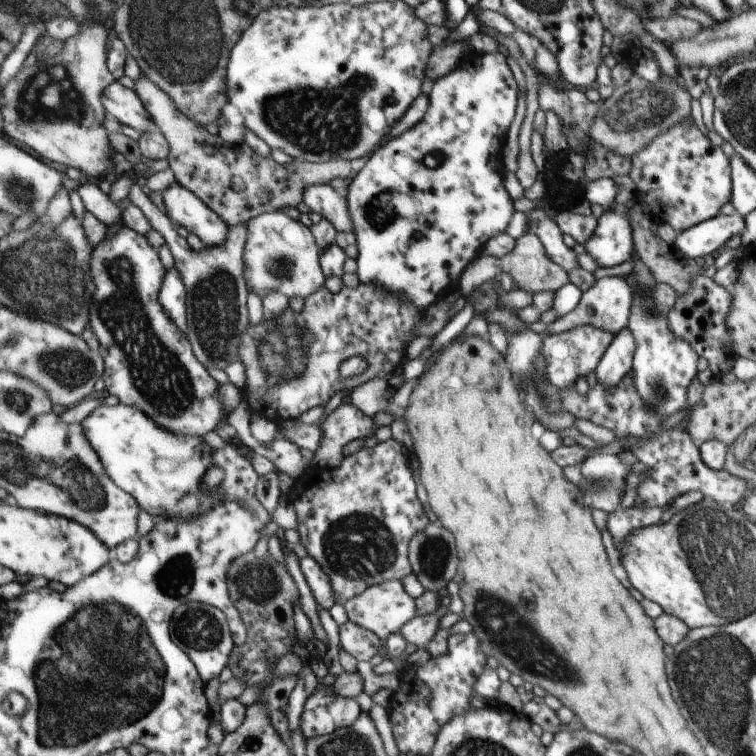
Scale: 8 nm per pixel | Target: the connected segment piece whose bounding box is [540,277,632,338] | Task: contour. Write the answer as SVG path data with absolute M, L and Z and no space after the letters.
M621 277L597 278L585 292L581 293L577 306L549 324L548 333L540 335L545 337L547 334L568 331L576 326L591 325L608 331L615 338L616 334L627 326L631 303L632 290Z

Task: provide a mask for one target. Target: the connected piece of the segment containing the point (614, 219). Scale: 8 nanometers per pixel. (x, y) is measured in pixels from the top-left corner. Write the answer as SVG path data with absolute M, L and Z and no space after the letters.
M625 206L607 209L599 218L593 234L583 245L599 267L621 264L632 258L632 228Z

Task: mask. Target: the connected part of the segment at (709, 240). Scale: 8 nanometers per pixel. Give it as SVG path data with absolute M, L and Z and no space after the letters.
M737 211L729 215L718 214L678 233L672 246L685 257L703 257L711 255L731 236L740 236L741 230L743 216Z

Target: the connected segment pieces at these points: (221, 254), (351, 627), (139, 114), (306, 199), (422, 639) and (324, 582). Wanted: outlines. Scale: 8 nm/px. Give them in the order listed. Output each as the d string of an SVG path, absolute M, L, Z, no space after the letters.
M134 185L129 199L147 215L153 229L164 235L173 254L175 266L185 281L188 292L186 333L196 358L204 367L218 368L222 371L231 362L242 361L239 357L242 345L239 338L243 332L251 333L245 309L248 290L242 277L242 248L246 239L247 224L228 227L228 234L220 245L204 246L201 250L194 251L189 246L189 241L175 230L177 226L172 218L168 214L163 214L149 200L141 186Z
M349 620L340 625L338 635L340 648L357 661L369 661L380 648L380 640L374 632Z
M116 80L107 88L104 103L108 114L119 123L139 130L142 134L149 134L154 120L135 88L127 89Z
M312 185L306 187L302 200L310 211L320 214L334 226L336 232L345 232L351 240L354 226L348 213L346 197L339 196L330 185Z
M439 604L434 613L415 615L397 633L400 634L402 639L409 642L409 644L415 644L419 648L425 648L438 629L439 620L441 620L441 617L447 610L447 607Z
M309 556L298 559L298 564L316 604L321 608L329 609L337 603L329 577L326 577L319 564Z

